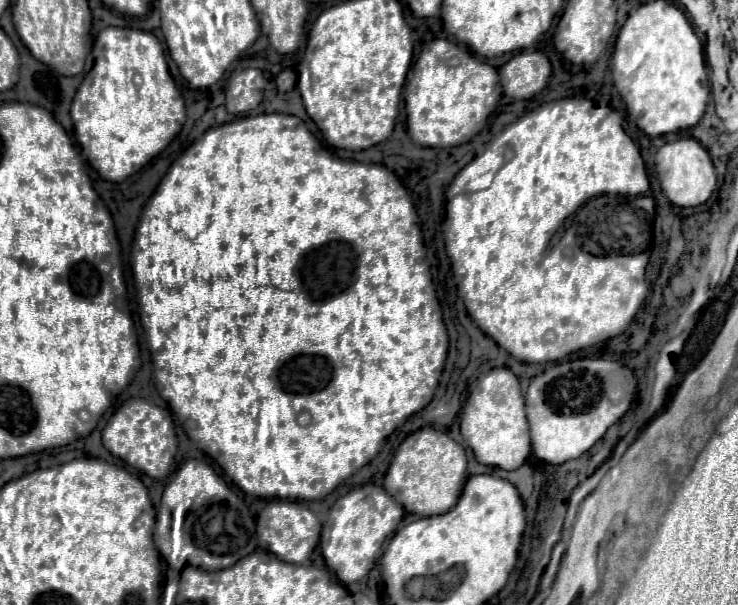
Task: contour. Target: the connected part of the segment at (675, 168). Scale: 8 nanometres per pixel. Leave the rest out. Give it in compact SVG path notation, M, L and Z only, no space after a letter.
M683 138L677 142L663 144L655 156L655 166L657 166L657 178L661 182L663 194L675 206L681 206L681 208L699 206L699 204L707 202L707 198L711 196L711 192L717 184L715 168L711 164L709 152L693 138Z

